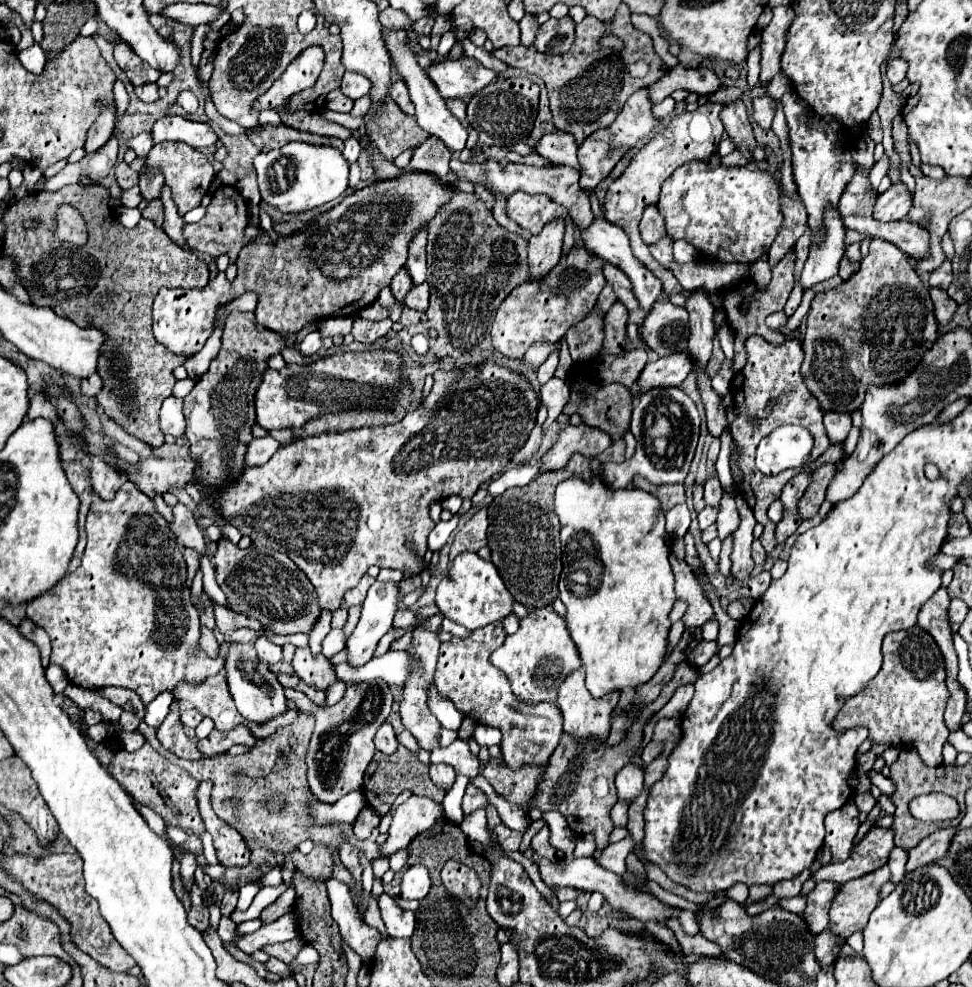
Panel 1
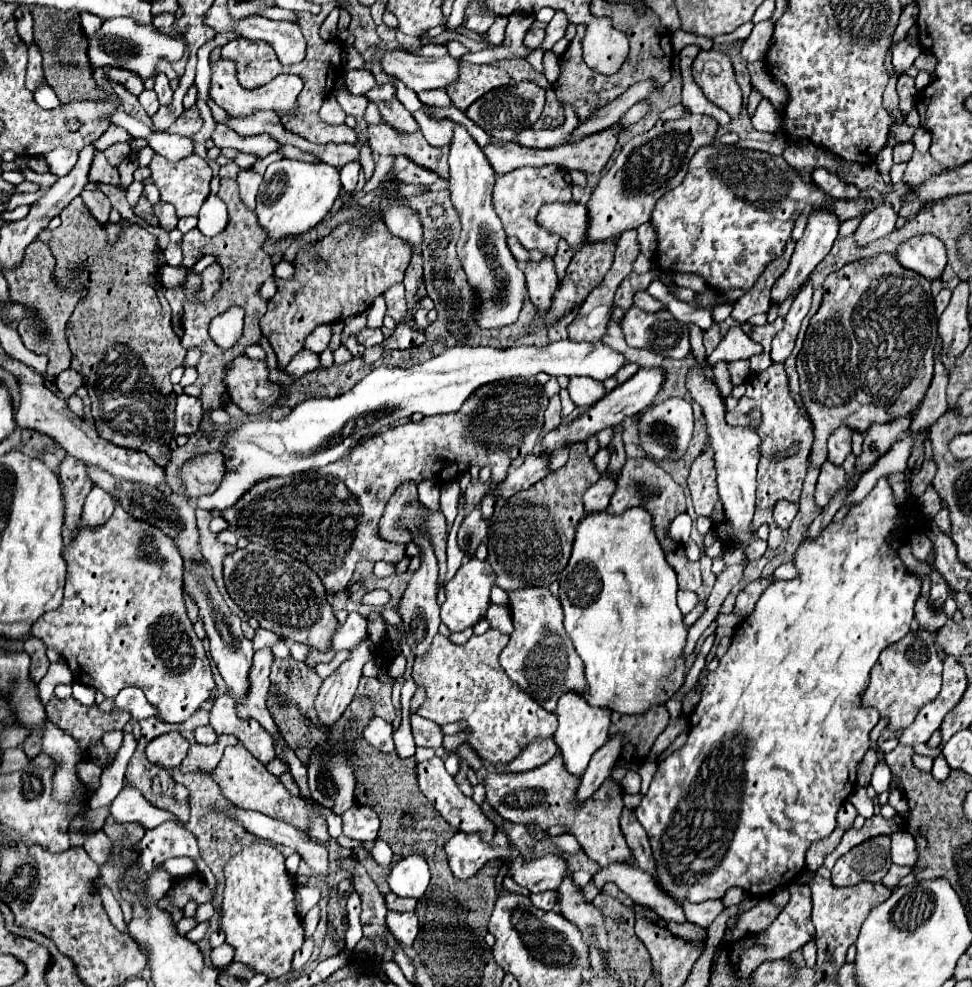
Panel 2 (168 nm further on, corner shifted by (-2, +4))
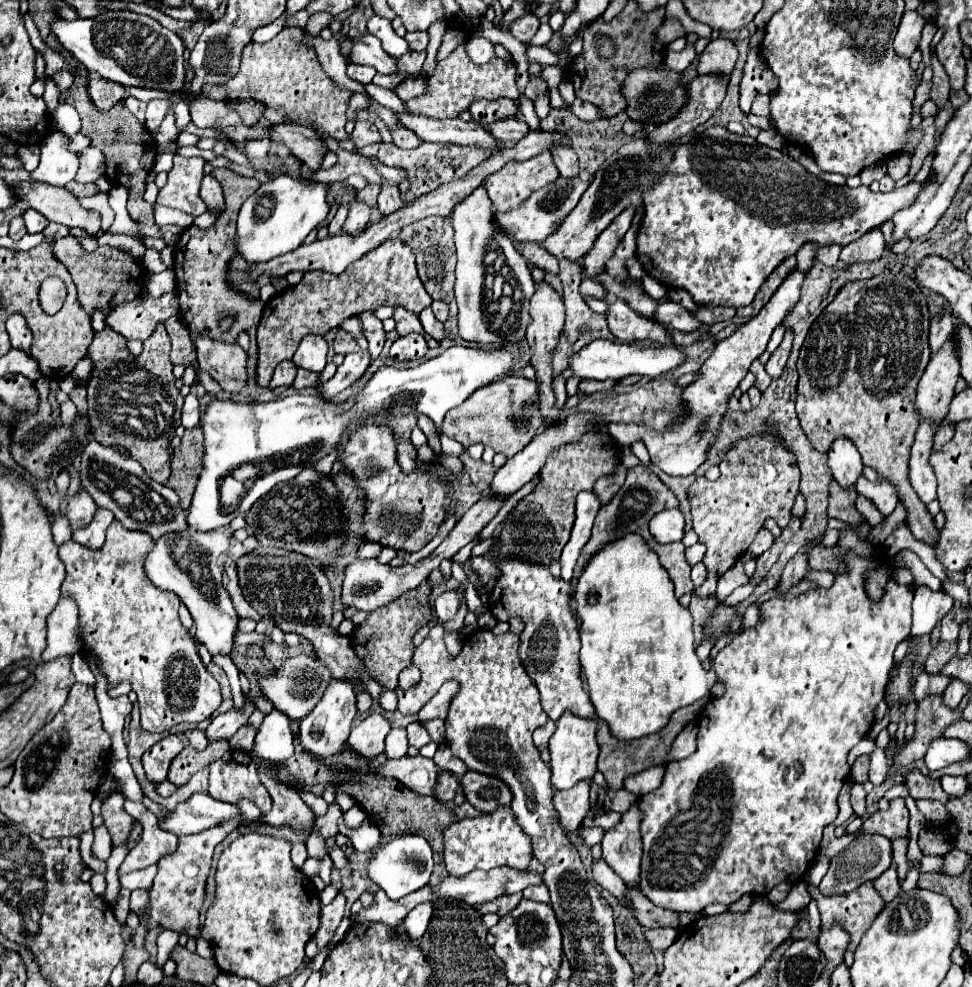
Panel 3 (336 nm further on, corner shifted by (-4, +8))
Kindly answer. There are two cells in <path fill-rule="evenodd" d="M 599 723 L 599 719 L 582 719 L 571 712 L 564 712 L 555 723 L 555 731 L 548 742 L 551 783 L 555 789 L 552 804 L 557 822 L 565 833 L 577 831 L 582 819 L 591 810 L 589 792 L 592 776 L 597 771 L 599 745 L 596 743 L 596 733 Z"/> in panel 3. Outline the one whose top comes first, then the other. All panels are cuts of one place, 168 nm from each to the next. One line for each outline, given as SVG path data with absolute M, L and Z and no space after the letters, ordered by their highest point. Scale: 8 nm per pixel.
M564 712L555 723L555 731L548 742L551 783L555 791L573 788L581 781L592 783L592 776L597 771L599 756L599 745L596 743L599 723L599 719L582 719L571 712Z
M581 781L573 788L554 791L552 804L557 822L565 833L578 830L582 819L591 810L589 799L591 783Z

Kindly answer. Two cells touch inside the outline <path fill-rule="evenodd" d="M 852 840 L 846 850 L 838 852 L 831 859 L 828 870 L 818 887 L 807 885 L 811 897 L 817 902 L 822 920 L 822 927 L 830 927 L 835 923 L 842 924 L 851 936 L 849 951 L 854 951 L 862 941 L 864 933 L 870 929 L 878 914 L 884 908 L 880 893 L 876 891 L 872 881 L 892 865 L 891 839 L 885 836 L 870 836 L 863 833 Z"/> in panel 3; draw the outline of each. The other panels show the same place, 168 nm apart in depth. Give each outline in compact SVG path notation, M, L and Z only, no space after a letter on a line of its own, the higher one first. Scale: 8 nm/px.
M863 833L855 840L852 840L846 850L838 852L831 859L825 876L822 877L820 885L817 887L824 897L837 896L853 892L856 888L868 881L874 881L880 874L892 865L891 839L885 836L870 836Z
M872 881L862 884L848 894L829 897L820 894L817 887L807 885L807 889L817 902L822 927L839 923L844 930L849 931L849 951L854 951L859 946L864 933L870 929L884 908L884 902Z

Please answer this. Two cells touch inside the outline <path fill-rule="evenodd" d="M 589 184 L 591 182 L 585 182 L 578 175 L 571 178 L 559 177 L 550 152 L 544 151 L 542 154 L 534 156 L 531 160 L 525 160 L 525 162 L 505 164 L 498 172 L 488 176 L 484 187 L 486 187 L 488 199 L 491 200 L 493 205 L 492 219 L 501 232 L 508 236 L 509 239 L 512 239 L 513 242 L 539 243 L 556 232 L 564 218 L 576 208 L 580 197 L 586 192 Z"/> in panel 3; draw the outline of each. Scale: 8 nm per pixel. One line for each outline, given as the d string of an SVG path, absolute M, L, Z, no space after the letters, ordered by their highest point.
M549 151L525 162L512 162L488 176L484 187L497 212L509 212L520 207L528 196L559 177Z
M578 175L571 178L558 177L556 181L532 192L532 195L528 196L528 199L524 200L520 207L514 208L512 211L497 212L497 209L493 209L492 219L501 232L513 242L542 242L556 232L564 218L576 208L589 184L591 182L585 182Z

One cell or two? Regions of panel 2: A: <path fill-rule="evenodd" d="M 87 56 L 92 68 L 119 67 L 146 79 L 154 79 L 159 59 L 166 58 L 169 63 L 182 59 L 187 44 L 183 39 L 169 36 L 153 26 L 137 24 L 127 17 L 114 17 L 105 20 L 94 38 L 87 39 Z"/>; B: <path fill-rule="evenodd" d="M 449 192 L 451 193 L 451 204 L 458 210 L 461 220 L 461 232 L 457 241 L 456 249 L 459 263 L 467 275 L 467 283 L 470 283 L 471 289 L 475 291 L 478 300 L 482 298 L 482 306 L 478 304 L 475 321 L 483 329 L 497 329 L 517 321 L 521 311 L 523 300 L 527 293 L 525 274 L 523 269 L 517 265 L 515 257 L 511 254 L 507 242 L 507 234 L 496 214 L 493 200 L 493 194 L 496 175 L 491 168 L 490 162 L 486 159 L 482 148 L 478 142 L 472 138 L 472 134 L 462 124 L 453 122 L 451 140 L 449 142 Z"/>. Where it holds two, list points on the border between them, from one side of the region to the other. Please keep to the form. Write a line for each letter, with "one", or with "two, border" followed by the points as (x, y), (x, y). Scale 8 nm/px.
A: one
B: one

